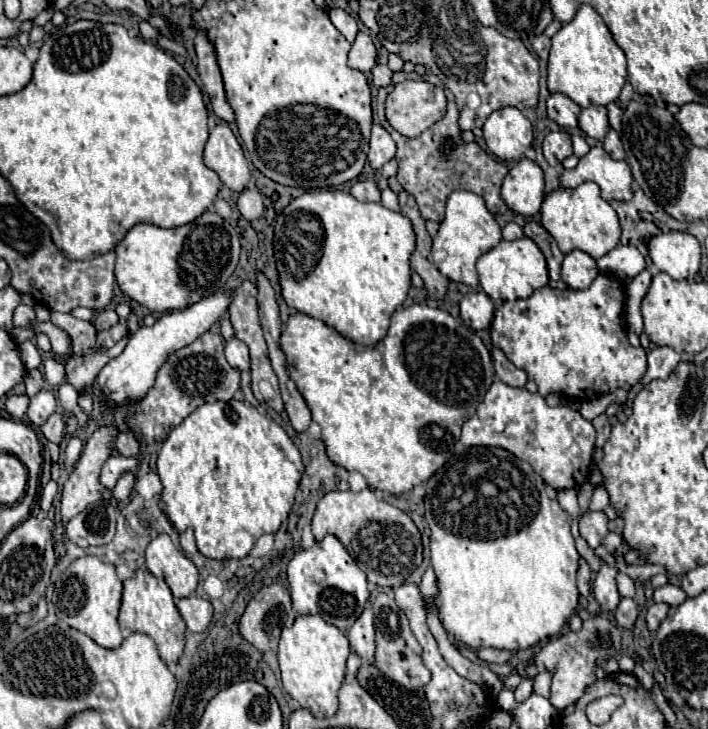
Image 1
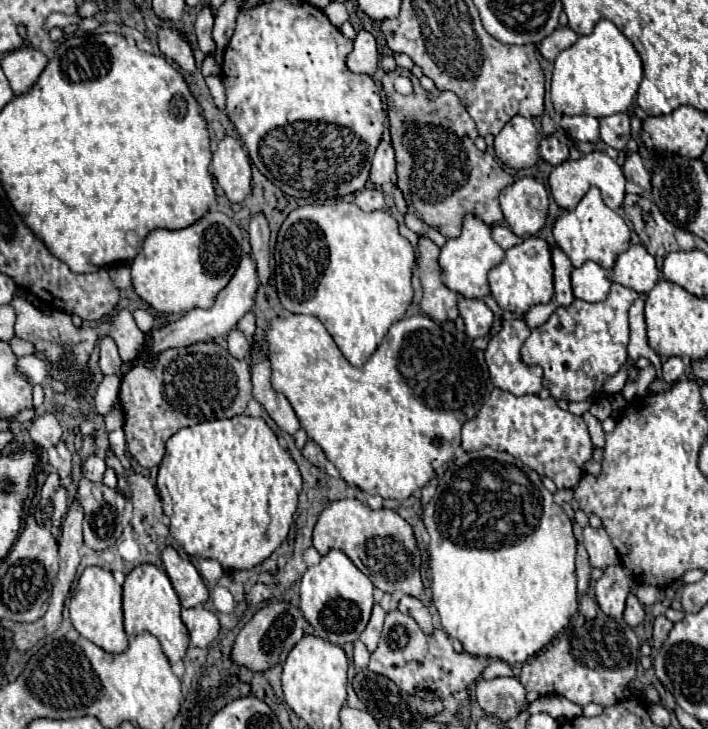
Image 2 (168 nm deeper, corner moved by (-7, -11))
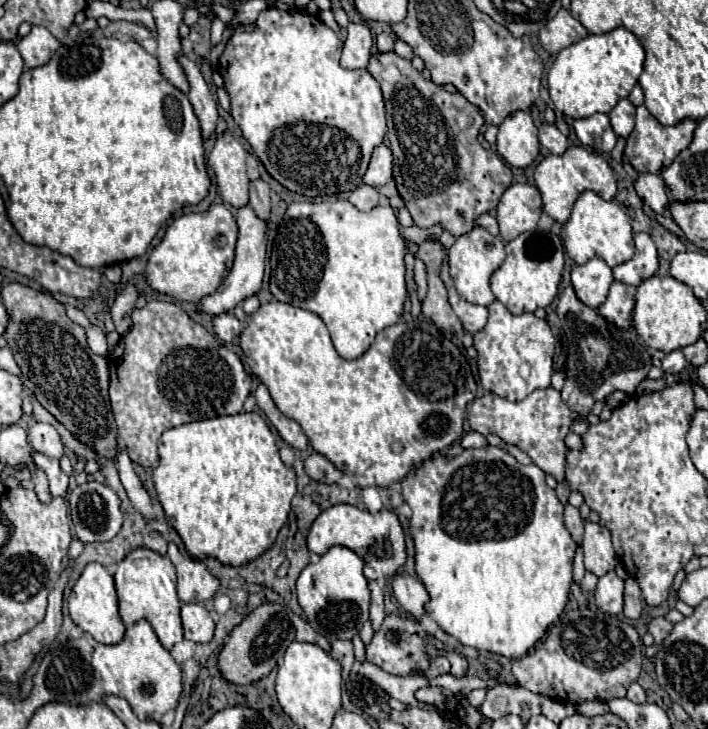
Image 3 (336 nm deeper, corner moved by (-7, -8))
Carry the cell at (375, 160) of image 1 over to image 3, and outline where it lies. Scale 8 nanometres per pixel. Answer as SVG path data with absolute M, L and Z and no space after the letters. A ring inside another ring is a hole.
M380 144L372 152L372 160L364 174L364 182L370 186L384 186L390 178L392 178L392 152L386 144Z

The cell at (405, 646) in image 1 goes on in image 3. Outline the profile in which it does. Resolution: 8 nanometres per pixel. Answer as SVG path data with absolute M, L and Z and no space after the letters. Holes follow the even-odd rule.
M390 614L384 618L380 630L374 632L372 642L366 646L366 658L394 676L408 676L416 668L426 670L428 668L428 656L426 656L424 638L426 638L426 628L420 622L416 622L410 616L400 618L400 616Z

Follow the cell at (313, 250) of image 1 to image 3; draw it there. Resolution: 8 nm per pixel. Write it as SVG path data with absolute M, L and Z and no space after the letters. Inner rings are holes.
M348 200L320 204L292 202L274 236L270 254L270 292L280 302L318 314L332 336L336 352L346 360L354 360L370 348L376 332L396 324L402 316L402 306L408 296L404 282L404 250L406 242L400 236L398 220L390 206L358 212Z

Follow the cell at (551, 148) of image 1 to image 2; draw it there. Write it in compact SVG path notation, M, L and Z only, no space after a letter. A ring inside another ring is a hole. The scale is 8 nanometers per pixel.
M546 137L540 141L540 155L550 165L562 165L568 159L568 147L560 143L556 137Z

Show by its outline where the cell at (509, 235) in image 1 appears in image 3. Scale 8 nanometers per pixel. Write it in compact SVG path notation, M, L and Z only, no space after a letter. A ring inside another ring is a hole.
M480 214L480 216L476 218L476 226L480 226L480 228L488 230L490 234L498 236L498 222L496 222L496 218L494 218L492 214Z

